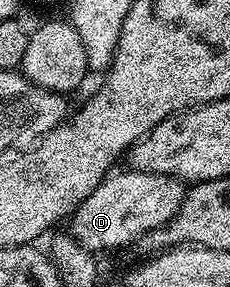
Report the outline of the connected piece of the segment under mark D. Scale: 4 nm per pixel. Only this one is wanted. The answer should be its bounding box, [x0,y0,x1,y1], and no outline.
[68,168,185,254]

